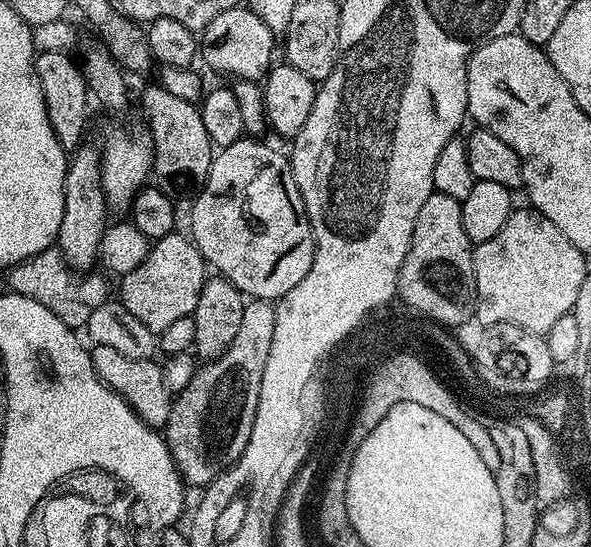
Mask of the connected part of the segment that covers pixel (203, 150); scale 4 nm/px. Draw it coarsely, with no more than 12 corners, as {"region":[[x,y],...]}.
{"region":[[146,88],[155,174],[203,181],[214,148],[199,106]]}

